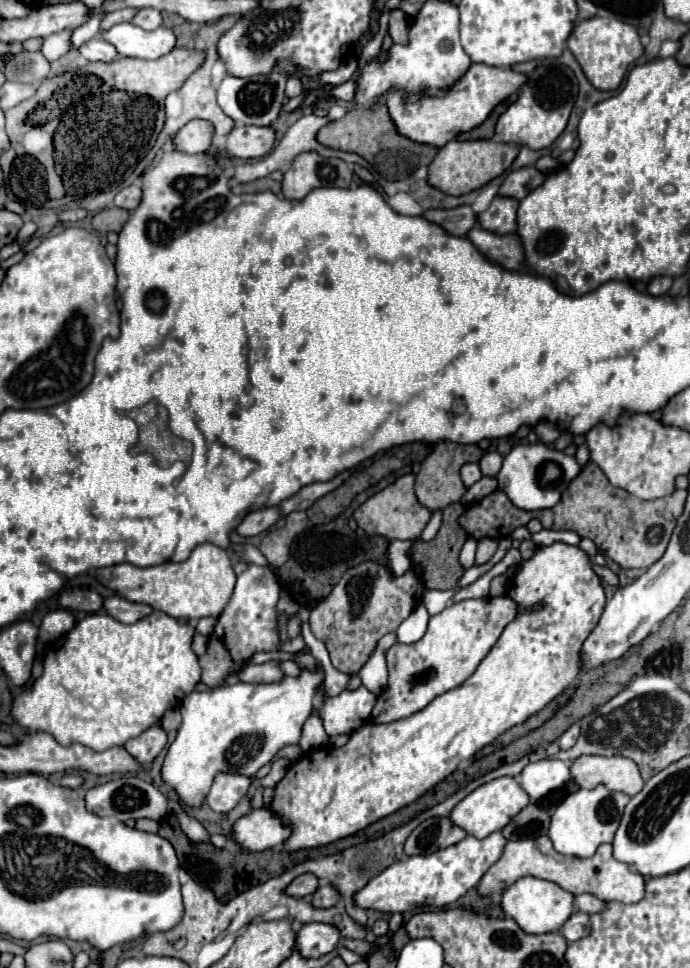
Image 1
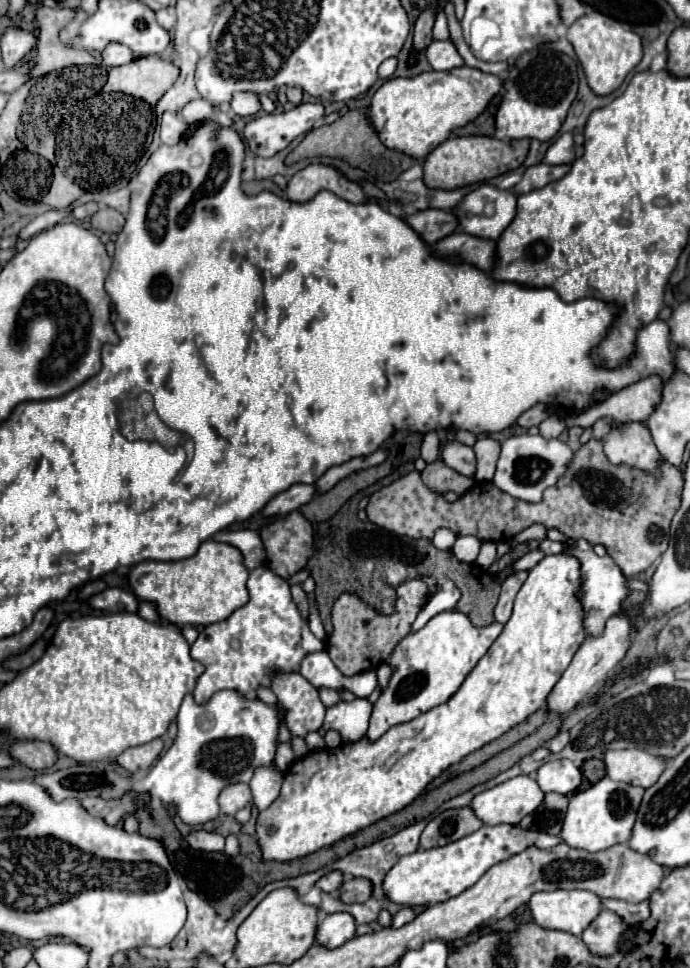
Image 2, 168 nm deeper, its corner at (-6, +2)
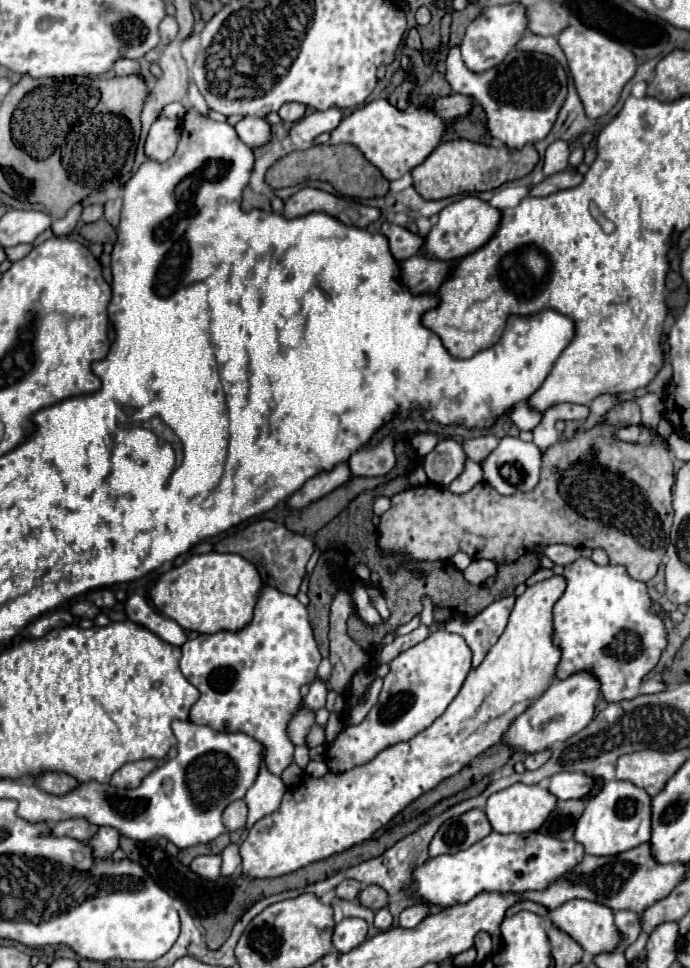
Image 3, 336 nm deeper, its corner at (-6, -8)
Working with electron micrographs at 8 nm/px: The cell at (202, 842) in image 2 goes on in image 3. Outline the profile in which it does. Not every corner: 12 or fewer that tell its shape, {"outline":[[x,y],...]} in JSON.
{"outline":[[218,854],[196,856],[190,868],[206,878],[220,876],[222,858]]}

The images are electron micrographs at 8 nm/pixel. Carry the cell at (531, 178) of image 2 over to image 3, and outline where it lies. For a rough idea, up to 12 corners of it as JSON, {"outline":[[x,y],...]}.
{"outline":[[564,170],[544,178],[530,196],[548,196],[582,182],[576,170]]}

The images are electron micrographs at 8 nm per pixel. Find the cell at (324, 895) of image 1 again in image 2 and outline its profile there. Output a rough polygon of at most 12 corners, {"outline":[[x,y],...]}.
{"outline":[[352,878],[342,884],[344,902],[366,902],[372,882]]}

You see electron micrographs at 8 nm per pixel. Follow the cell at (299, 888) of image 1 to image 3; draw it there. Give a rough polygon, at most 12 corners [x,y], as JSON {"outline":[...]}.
{"outline":[[344,880],[336,886],[336,898],[354,902],[360,884]]}

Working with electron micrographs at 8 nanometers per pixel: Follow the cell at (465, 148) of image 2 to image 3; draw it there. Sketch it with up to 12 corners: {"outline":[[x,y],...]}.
{"outline":[[442,142],[412,170],[422,198],[494,190],[538,152]]}

